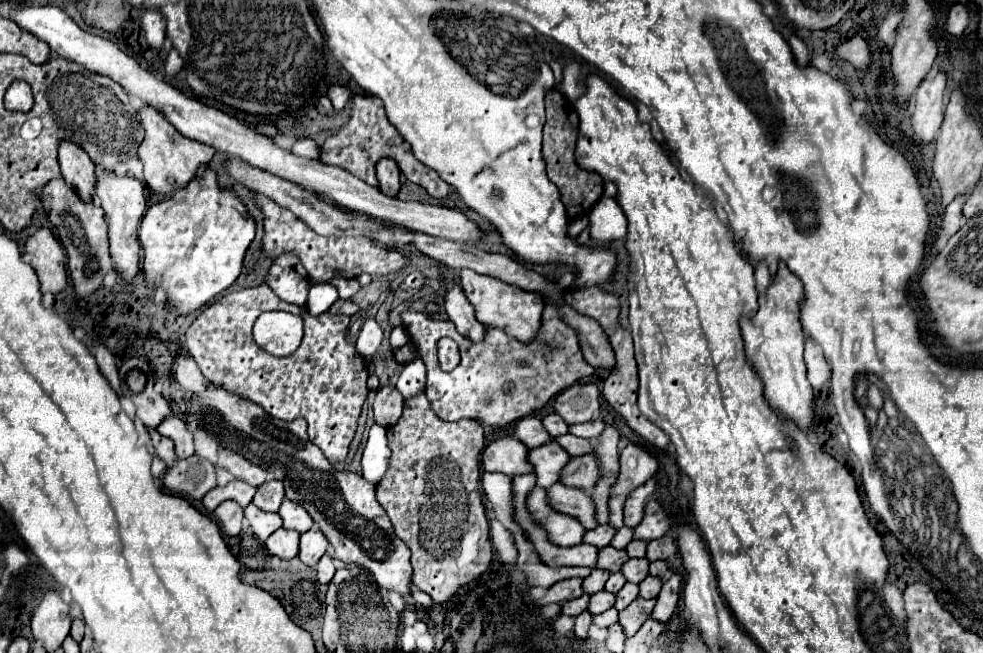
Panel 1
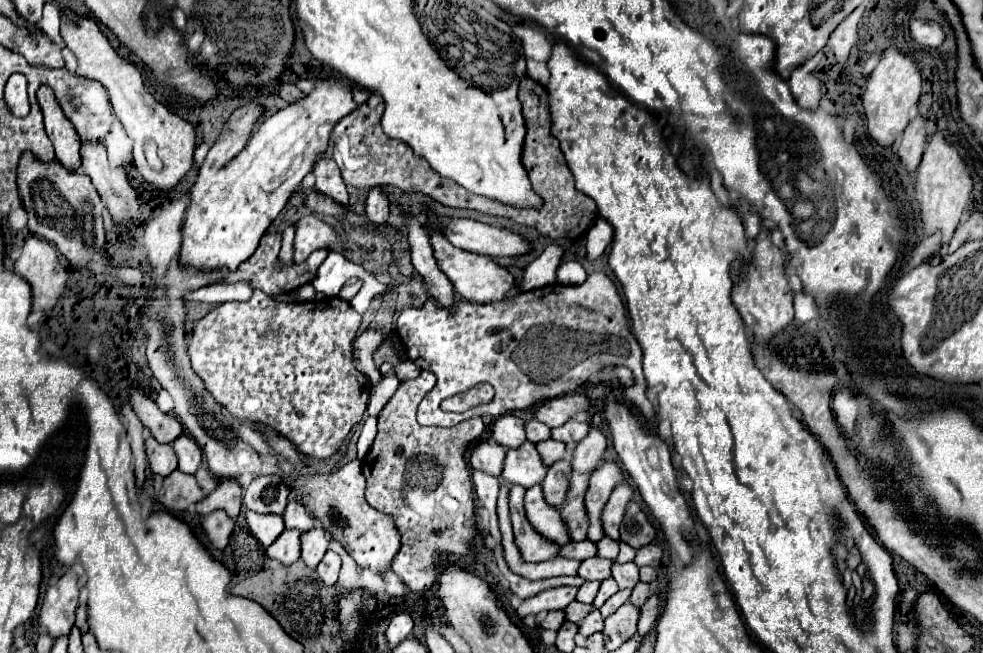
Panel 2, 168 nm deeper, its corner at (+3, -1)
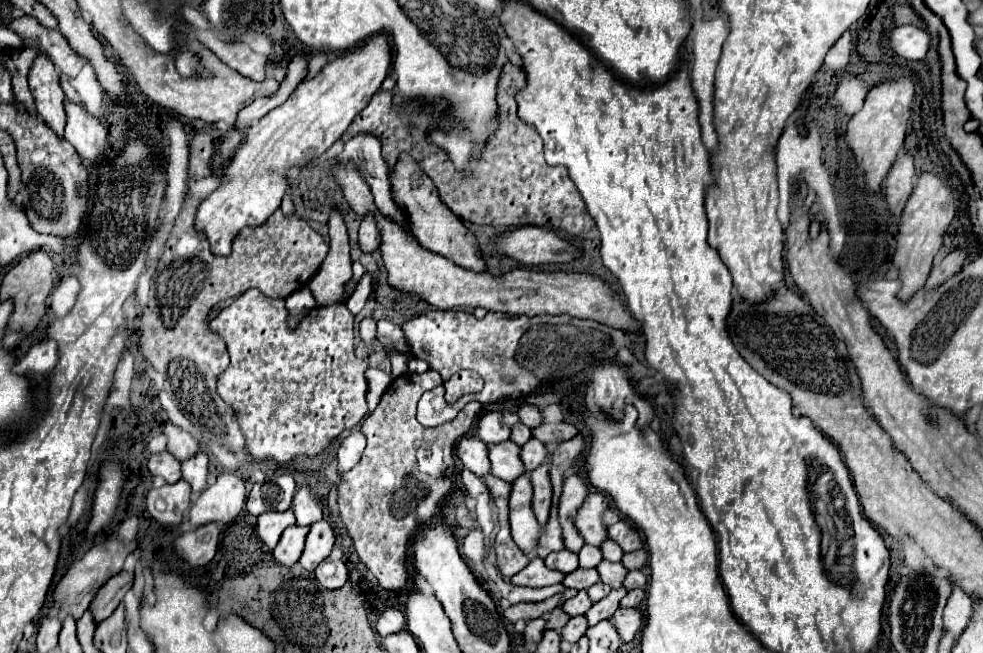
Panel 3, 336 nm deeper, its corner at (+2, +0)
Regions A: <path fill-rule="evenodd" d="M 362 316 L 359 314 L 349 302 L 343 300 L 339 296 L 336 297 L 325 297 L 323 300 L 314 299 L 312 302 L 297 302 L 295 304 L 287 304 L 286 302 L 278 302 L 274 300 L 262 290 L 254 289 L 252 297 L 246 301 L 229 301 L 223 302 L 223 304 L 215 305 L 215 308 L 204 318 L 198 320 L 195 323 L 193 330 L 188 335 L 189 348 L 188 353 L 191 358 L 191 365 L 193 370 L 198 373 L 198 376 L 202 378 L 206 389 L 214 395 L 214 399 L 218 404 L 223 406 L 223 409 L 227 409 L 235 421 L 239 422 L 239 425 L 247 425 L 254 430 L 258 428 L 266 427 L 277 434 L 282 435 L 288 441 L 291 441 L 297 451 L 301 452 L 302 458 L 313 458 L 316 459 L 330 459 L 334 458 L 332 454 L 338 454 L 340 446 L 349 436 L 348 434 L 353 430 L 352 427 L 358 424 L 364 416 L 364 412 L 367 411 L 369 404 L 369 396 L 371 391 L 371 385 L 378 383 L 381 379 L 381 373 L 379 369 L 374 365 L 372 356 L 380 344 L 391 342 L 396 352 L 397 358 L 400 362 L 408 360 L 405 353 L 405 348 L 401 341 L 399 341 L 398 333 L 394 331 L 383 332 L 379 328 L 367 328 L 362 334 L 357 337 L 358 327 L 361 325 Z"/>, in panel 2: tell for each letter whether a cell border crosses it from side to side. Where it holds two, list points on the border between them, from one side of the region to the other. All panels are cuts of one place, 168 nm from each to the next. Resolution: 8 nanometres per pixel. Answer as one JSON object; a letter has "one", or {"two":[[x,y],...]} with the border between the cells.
{"A":{"two":[[356,336],[351,344],[351,360],[353,365],[371,384]]}}

